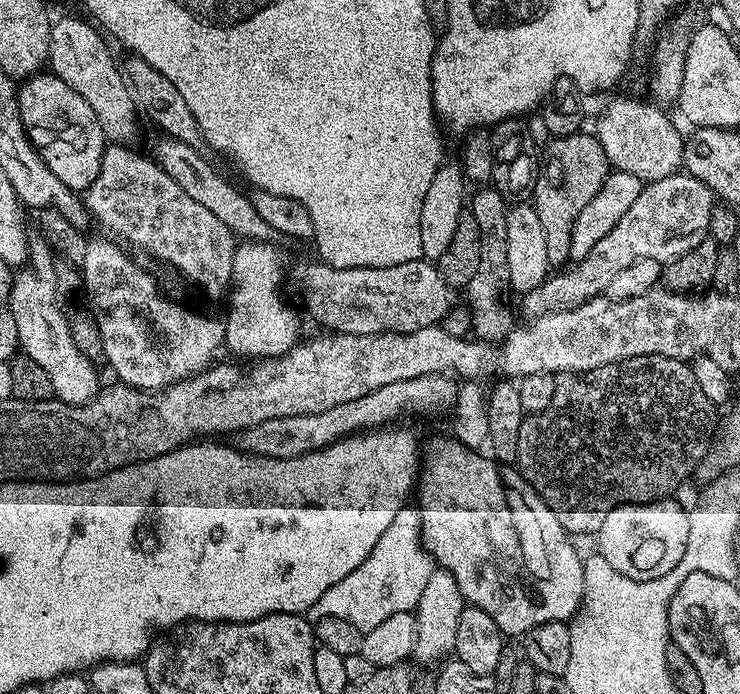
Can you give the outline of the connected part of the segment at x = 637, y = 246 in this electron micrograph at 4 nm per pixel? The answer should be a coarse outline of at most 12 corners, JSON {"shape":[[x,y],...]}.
{"shape":[[683,171],[645,183],[605,236],[663,266],[708,236],[714,193]]}

